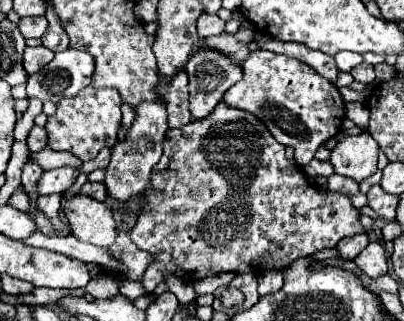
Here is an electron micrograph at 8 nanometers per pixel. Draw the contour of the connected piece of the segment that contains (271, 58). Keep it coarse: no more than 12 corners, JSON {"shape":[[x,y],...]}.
{"shape":[[253,50],[223,102],[295,150],[339,132],[345,102],[305,62]]}

